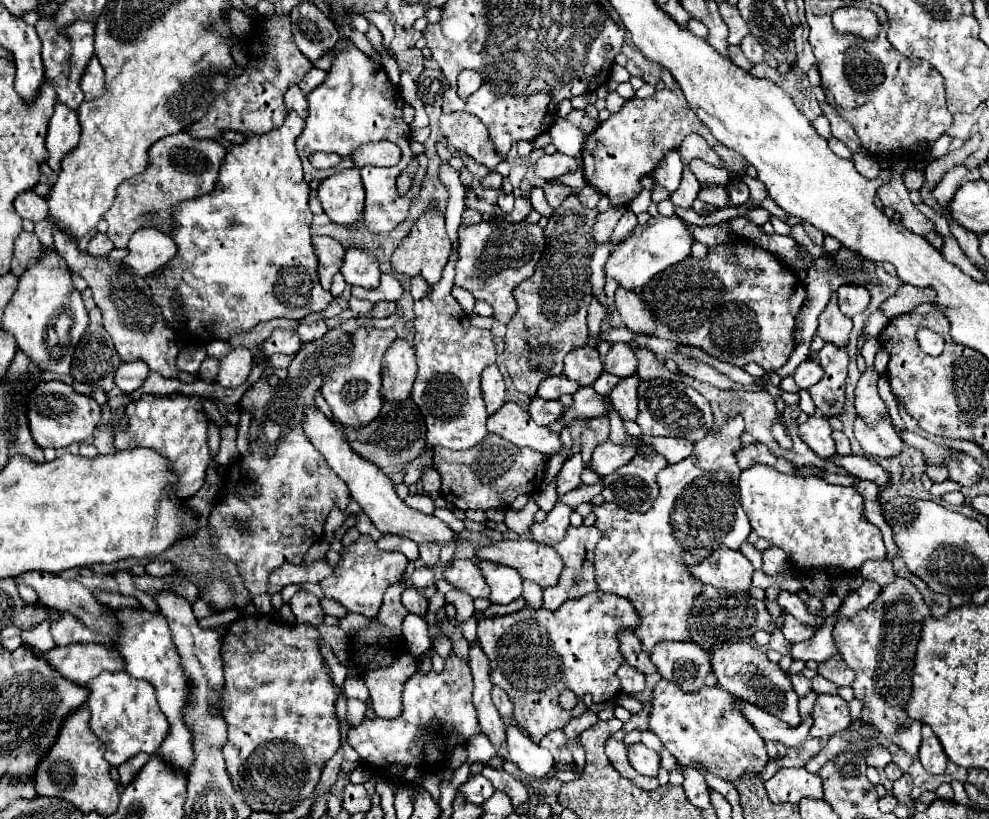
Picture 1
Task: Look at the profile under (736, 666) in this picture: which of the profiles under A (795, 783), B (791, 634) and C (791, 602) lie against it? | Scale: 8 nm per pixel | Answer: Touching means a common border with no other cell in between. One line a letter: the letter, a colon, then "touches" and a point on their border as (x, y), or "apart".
A: apart
B: apart
C: apart

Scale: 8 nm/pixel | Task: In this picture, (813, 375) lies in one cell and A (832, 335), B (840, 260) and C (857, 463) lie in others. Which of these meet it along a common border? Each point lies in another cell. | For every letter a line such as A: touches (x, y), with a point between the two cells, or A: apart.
A: apart
B: touches (798, 365)
C: apart

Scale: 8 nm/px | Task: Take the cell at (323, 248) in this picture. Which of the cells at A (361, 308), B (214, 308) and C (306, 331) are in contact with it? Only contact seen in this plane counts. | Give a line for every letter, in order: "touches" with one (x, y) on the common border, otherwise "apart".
A: apart
B: touches (318, 265)
C: apart

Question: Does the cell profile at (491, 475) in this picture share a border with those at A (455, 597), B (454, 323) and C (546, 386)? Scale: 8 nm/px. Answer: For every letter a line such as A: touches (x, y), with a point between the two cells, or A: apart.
A: apart
B: touches (460, 449)
C: apart

